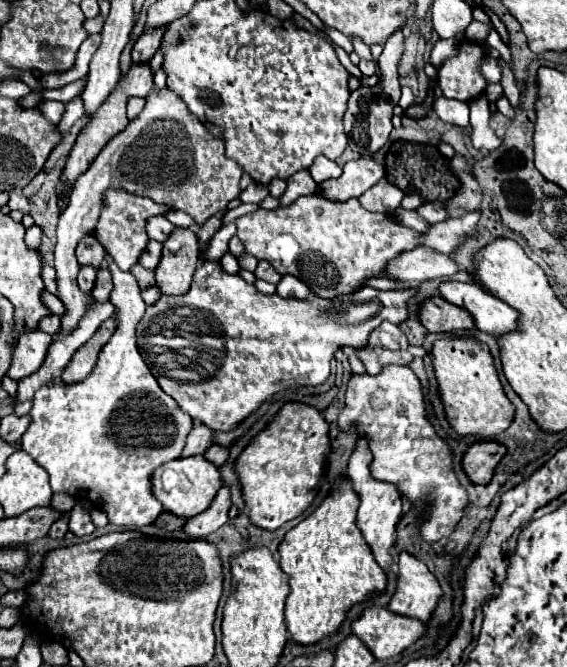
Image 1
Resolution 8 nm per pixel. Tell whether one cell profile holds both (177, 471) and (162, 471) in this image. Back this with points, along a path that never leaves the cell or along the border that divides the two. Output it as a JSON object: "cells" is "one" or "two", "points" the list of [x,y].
{"cells":"one","points":[[174,465]]}

